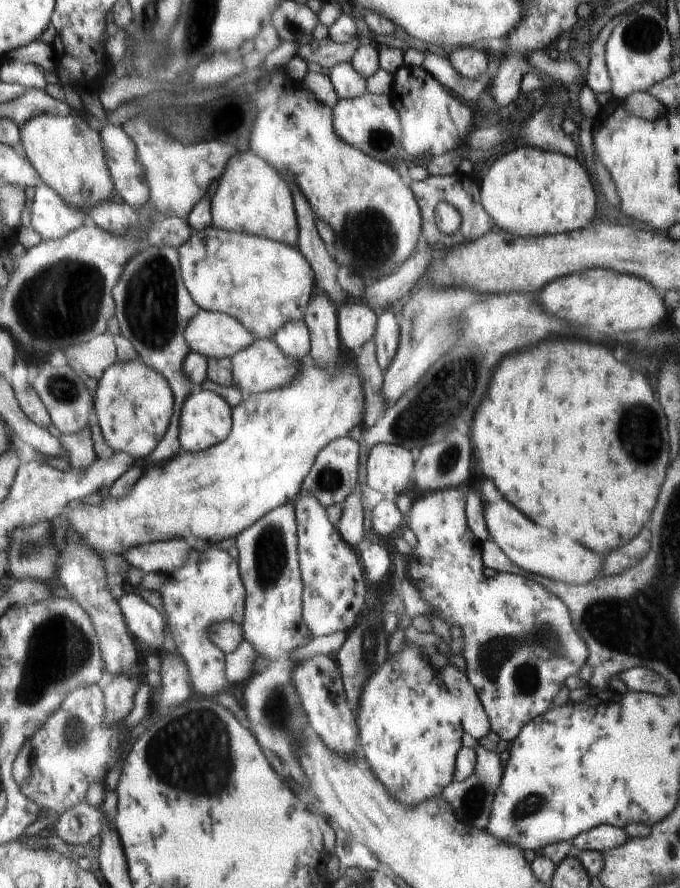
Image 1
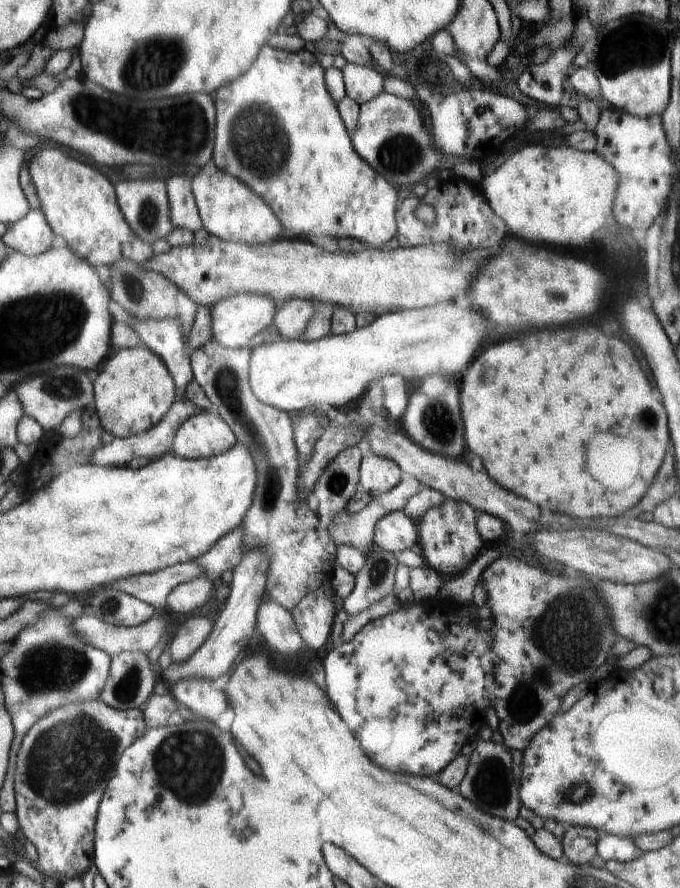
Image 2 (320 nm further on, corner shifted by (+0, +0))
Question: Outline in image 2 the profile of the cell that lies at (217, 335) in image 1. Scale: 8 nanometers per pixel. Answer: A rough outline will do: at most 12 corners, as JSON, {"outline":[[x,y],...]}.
{"outline":[[238,293],[211,307],[213,338],[248,347],[272,324],[274,299]]}

